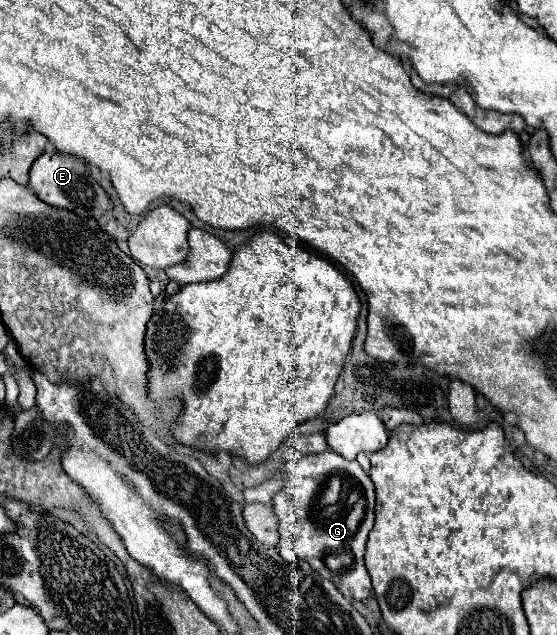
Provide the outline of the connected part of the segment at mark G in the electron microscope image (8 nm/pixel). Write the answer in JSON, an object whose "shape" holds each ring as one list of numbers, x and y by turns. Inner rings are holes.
{"shape":[[332,450,300,458,296,470,284,478,282,490,274,494,272,504,280,520,278,552,286,562,306,560,322,578,334,580,336,588,350,602,364,602,370,598,372,584,364,566,364,548,368,532,374,526,374,484,356,460,344,460],[328,478,330,482,340,482,336,496,328,494],[338,552,348,552,354,558,346,574,332,574,326,568,326,556]]}

